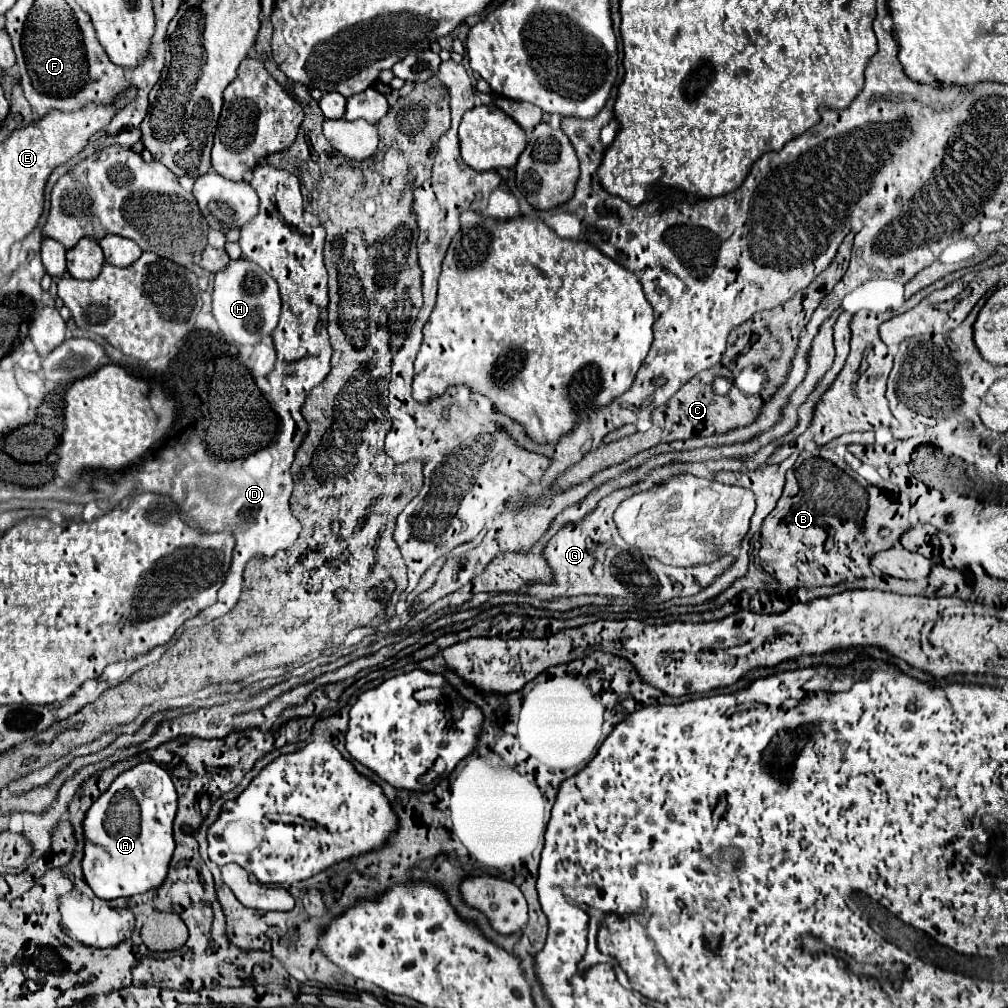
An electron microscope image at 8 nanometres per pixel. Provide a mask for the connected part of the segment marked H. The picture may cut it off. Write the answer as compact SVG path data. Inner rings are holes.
M249 259L229 261L225 269L215 273L213 283L213 315L219 323L221 333L231 343L255 345L263 337L271 335L279 323L281 295L277 281L267 275L257 263Z

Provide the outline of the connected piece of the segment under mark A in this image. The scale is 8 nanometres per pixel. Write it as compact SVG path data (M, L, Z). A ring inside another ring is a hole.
M153 761L139 763L123 771L111 787L89 807L83 819L83 877L93 893L111 901L117 897L131 897L145 893L163 883L169 867L169 859L175 849L173 819L177 811L177 793L171 777L163 767ZM137 805L139 817L133 823L133 807ZM111 811L113 827L105 825L105 817Z

